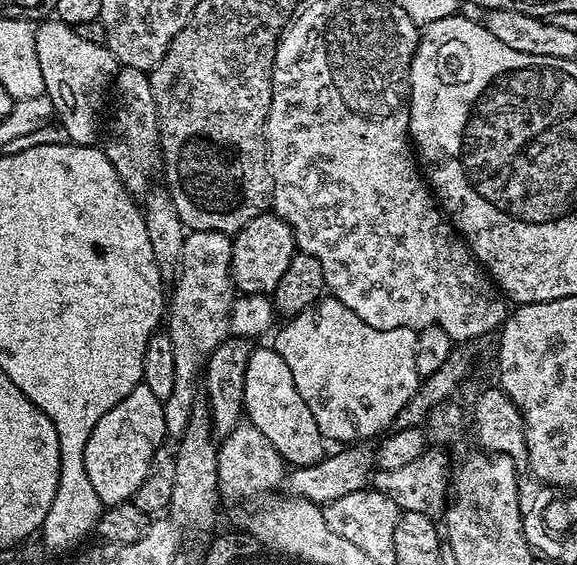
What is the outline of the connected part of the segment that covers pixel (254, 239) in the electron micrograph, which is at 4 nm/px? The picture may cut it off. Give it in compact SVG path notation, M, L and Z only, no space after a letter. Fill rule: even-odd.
M272 211L259 214L233 237L231 275L234 286L242 294L272 295L275 287L279 287L279 279L283 279L287 271L287 263L291 263L296 252L298 247L287 222Z

